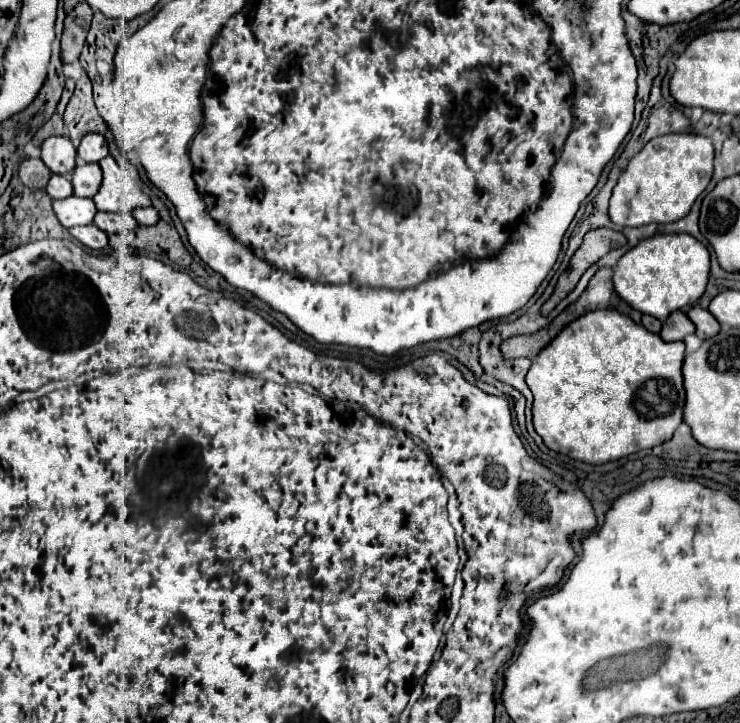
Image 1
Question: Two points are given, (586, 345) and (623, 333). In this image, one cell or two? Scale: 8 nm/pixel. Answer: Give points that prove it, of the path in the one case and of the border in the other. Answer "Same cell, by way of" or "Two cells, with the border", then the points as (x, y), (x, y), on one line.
Same cell, by way of (597, 319)

